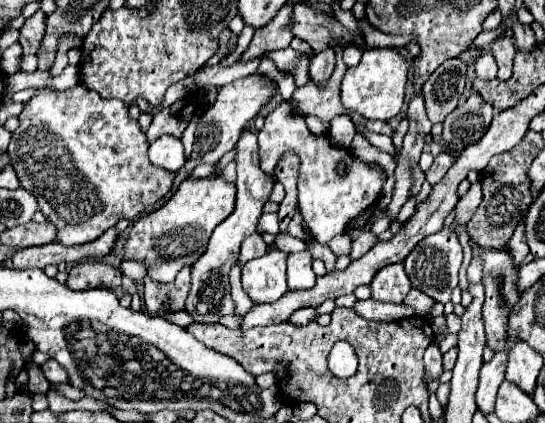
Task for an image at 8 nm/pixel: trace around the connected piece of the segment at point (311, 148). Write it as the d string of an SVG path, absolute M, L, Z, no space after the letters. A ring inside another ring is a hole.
M291 99L281 101L265 117L263 129L257 133L259 135L259 159L261 159L263 173L267 173L273 181L277 181L275 169L283 155L295 153L301 159L299 181L297 181L299 213L303 215L311 231L311 237L317 243L327 245L335 235L343 233L357 215L361 215L365 209L369 209L377 201L381 193L381 185L385 181L385 173L383 169L371 169L371 165L351 157L349 151L343 151L337 145L331 145L331 141L325 135L313 135L305 119L307 119L305 115L297 113L295 103ZM339 161L349 163L345 177L339 177L335 173L335 167Z

